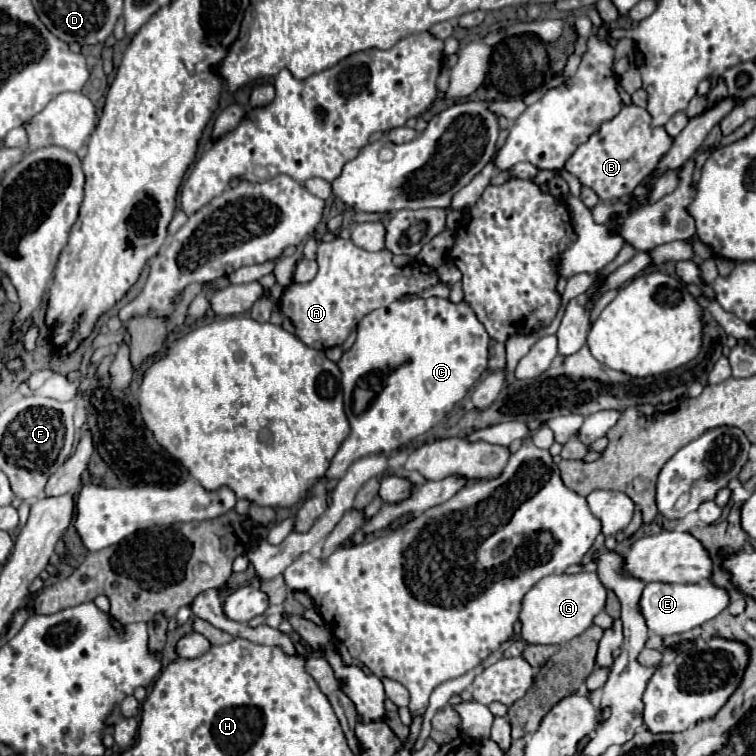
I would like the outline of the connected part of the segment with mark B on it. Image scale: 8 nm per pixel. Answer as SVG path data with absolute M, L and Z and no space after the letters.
M623 104L621 112L613 120L601 124L601 128L573 152L565 162L565 170L577 176L583 186L593 188L601 200L623 198L631 194L633 188L649 176L649 172L653 172L659 158L671 148L671 144L673 140L667 136L665 128L651 128L651 116L645 108Z

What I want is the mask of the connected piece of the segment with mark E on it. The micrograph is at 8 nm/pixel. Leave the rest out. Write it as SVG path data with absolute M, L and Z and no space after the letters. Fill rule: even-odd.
M709 580L699 584L663 584L663 582L649 582L639 600L639 612L643 614L649 632L657 636L681 634L691 628L705 624L707 620L715 618L721 610L729 604L729 596L723 588L713 586Z

